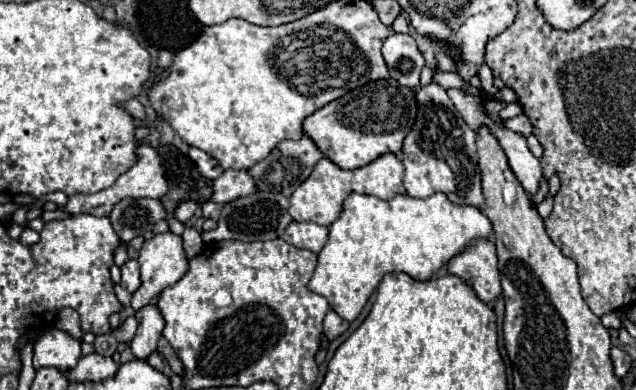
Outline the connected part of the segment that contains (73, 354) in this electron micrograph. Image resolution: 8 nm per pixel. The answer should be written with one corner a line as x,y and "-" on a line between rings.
61,330
45,332
33,344
33,368
55,366
59,370
71,370
81,358
81,344

